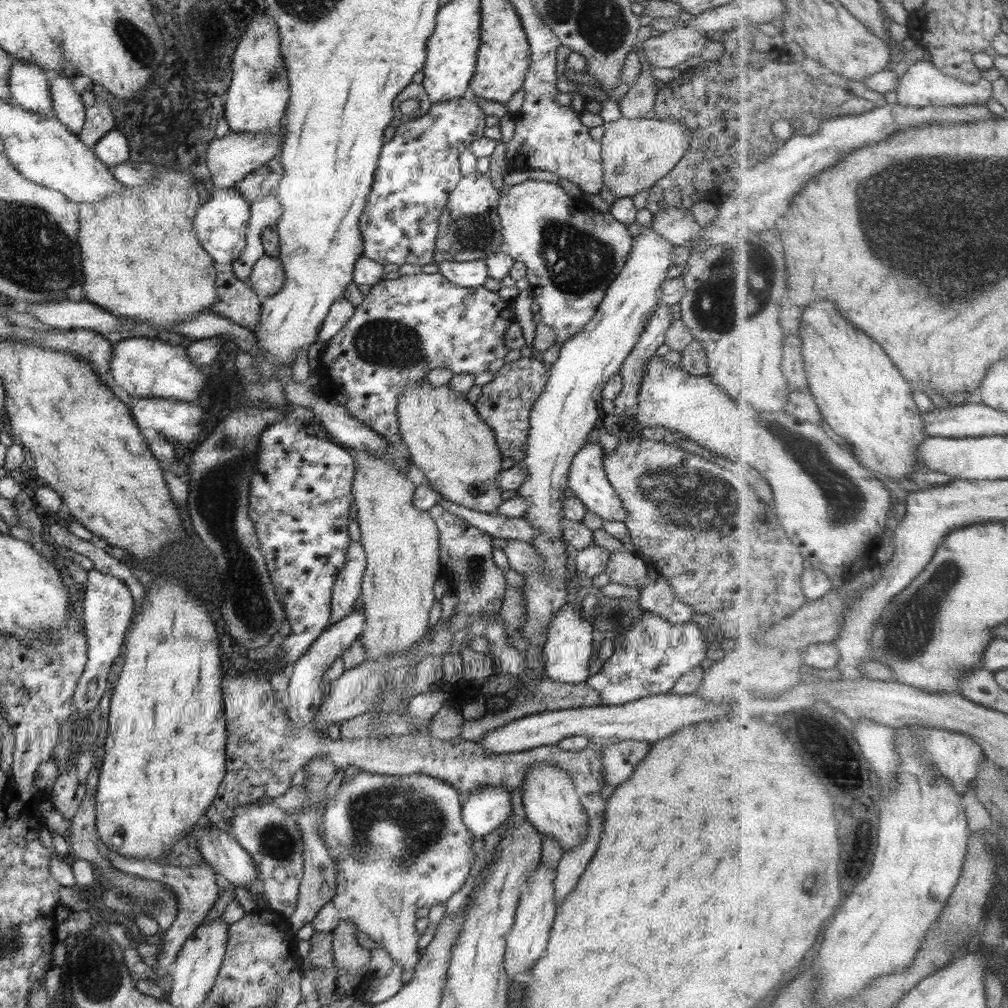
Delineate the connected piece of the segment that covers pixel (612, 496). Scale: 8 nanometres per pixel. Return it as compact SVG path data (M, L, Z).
M599 441L589 442L574 455L571 460L567 476L568 488L574 490L574 494L581 500L581 503L588 511L598 514L602 520L615 520L622 522L627 519L627 510L624 508L618 493L612 483L606 478L603 467L606 453Z

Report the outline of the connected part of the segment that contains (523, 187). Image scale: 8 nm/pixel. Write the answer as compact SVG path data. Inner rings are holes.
M527 179L520 184L505 185L499 193L500 204L497 211L501 218L501 250L515 261L526 263L526 277L533 298L540 306L542 323L553 328L555 333L555 343L538 357L541 362L552 365L558 359L561 344L578 335L594 318L605 291L624 268L635 238L630 235L625 224L611 214L592 213L582 200L568 196L558 183Z

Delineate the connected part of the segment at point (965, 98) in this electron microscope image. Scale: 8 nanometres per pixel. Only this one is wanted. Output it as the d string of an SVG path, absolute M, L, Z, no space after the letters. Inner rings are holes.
M922 59L912 65L908 72L901 77L898 95L900 104L915 107L985 105L994 98L994 84L986 77L978 84L968 84L956 76L950 76L949 73L938 68L933 61Z

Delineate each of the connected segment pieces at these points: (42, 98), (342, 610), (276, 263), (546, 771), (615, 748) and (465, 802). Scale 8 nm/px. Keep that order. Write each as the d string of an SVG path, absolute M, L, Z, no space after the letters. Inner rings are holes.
M15 60L9 74L11 103L42 116L54 116L49 83L42 68Z
M353 541L347 546L347 561L338 573L331 590L331 613L329 626L346 618L353 610L361 595L361 580L366 570L366 551L361 541Z
M265 254L252 267L248 284L260 298L266 298L282 291L285 278L282 261Z
M538 764L526 772L524 784L519 789L522 790L526 819L532 823L536 831L558 841L564 851L569 851L573 846L584 842L584 838L588 836L589 818L568 772L564 772L558 766Z
M623 740L610 746L598 747L605 784L615 788L624 784L634 773L634 768L641 764L649 749L649 743L639 740Z
M483 785L462 794L460 800L464 824L474 840L491 834L513 814L511 792L504 787Z

